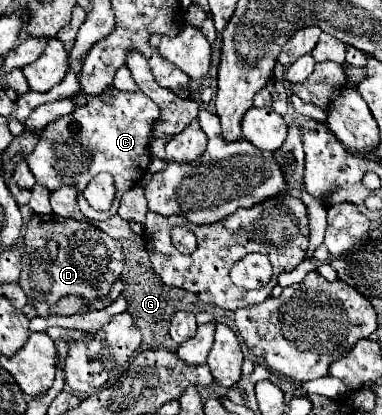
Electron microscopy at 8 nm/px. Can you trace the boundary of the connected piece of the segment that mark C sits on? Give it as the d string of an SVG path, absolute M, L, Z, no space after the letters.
M108 86L104 96L94 96L86 106L48 124L34 152L26 156L26 164L38 184L48 190L58 190L62 184L74 184L78 188L78 198L84 198L82 190L96 174L108 172L114 176L116 198L120 200L120 196L128 188L136 186L148 172L152 158L150 128L158 116L158 106L152 100L146 100L142 92L128 94Z

